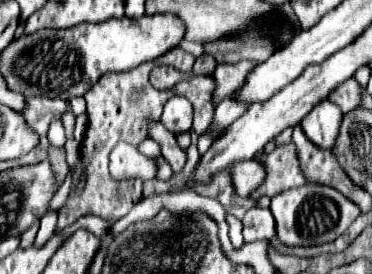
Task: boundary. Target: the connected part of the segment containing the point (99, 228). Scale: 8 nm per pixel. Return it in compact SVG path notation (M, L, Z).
M87 214L87 216L81 216L73 226L67 226L65 230L59 230L59 234L63 234L63 236L71 236L75 230L79 230L79 228L87 228L89 232L93 232L93 234L97 234L101 240L103 240L103 234L105 234L105 230L107 230L107 220L103 220L103 218L99 218L99 216L91 216L91 214Z

